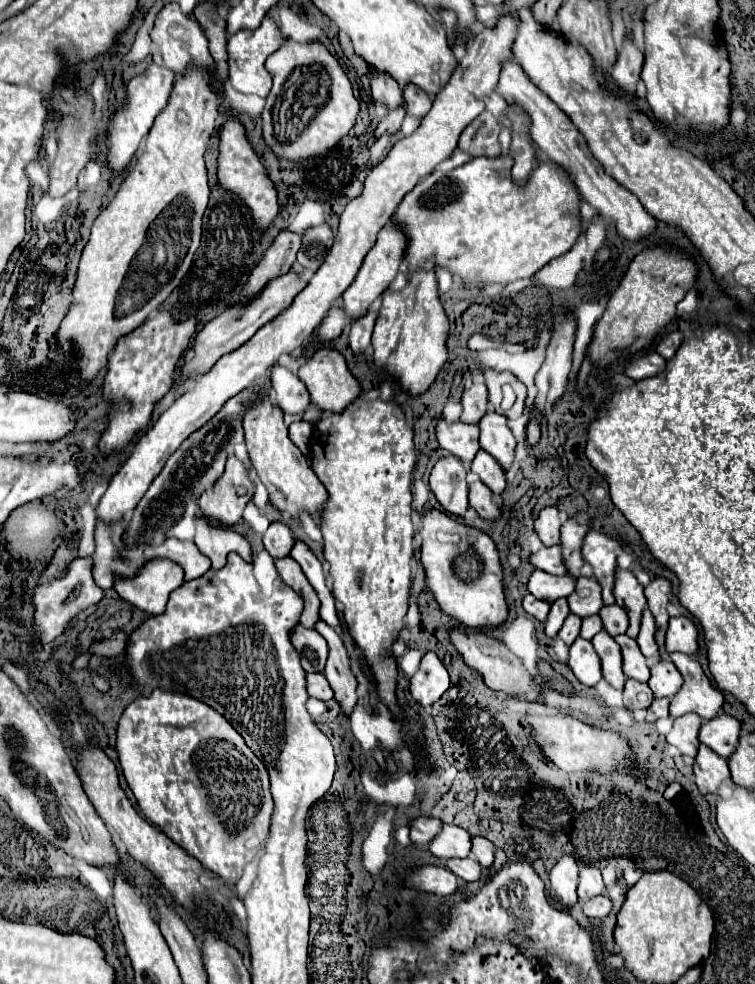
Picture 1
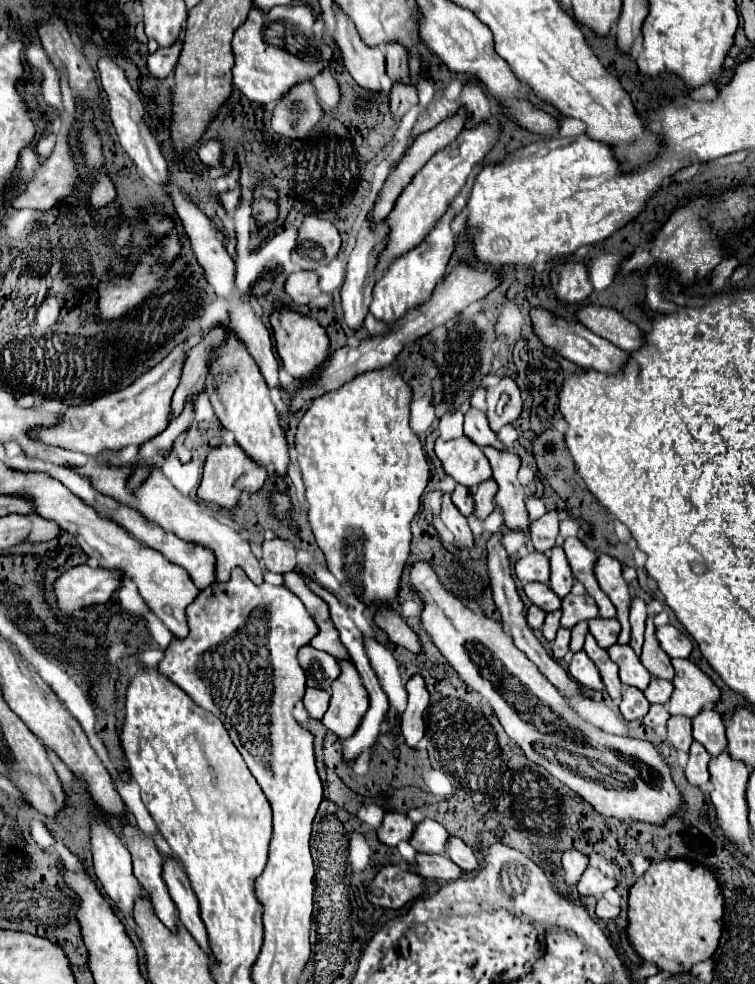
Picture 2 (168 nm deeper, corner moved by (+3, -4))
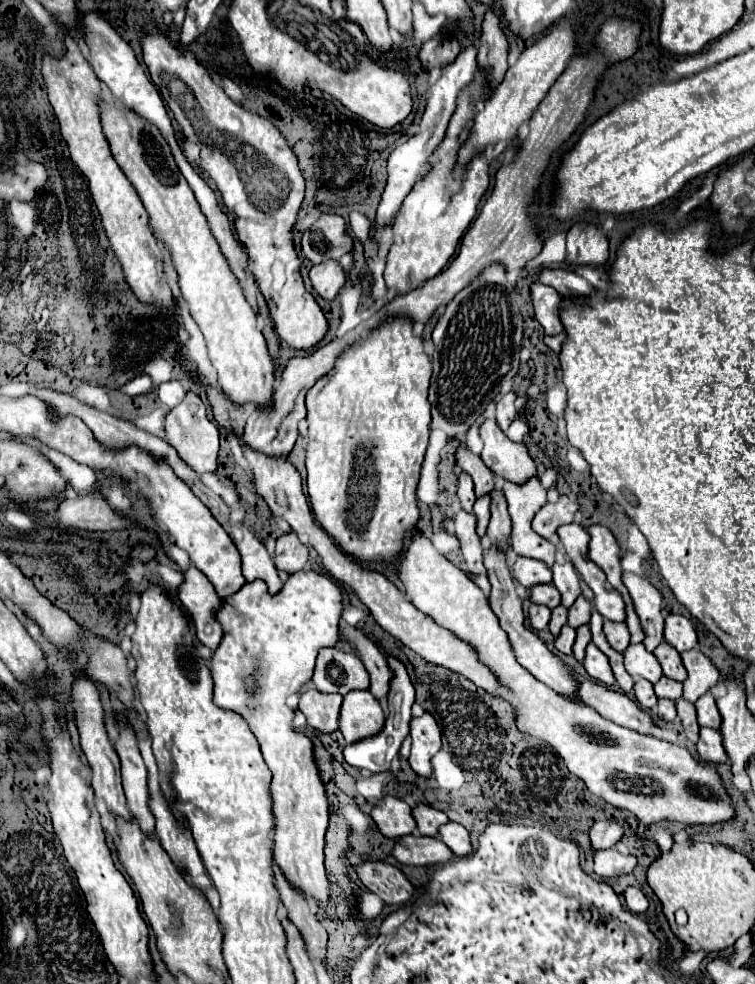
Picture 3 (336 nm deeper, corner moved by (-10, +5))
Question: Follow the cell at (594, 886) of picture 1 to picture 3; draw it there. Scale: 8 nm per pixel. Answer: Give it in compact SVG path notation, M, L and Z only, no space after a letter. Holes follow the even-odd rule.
M600 849L594 853L594 873L602 879L632 873L636 867L634 855L622 855L618 849Z

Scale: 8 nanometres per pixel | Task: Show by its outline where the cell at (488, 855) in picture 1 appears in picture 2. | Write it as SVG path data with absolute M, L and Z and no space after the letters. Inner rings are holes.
M451 838L449 840L449 850L447 850L449 858L461 866L465 872L473 872L479 868L479 862L477 862L477 856L475 856L475 850L471 846L467 846L461 838Z

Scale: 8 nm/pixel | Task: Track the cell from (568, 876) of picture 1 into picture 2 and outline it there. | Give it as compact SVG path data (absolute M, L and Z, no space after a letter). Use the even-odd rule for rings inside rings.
M567 850L563 852L563 858L561 858L561 866L563 866L563 880L565 884L571 888L579 882L581 874L585 872L587 868L587 856L583 856L581 852L577 850Z

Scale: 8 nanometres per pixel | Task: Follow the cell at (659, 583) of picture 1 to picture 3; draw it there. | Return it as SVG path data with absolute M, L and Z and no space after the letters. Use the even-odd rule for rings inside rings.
M660 643L658 649L654 649L654 657L662 665L662 671L664 671L666 677L680 681L680 683L686 679L686 669L680 661L680 653L674 651L668 643Z

